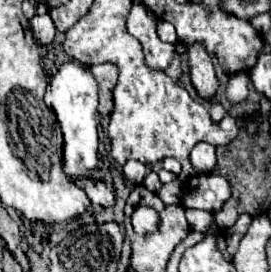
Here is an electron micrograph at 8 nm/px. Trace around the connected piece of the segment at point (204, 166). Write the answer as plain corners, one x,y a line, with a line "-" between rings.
196,143
190,151
190,163
196,173
212,173
216,165
216,147
210,143

